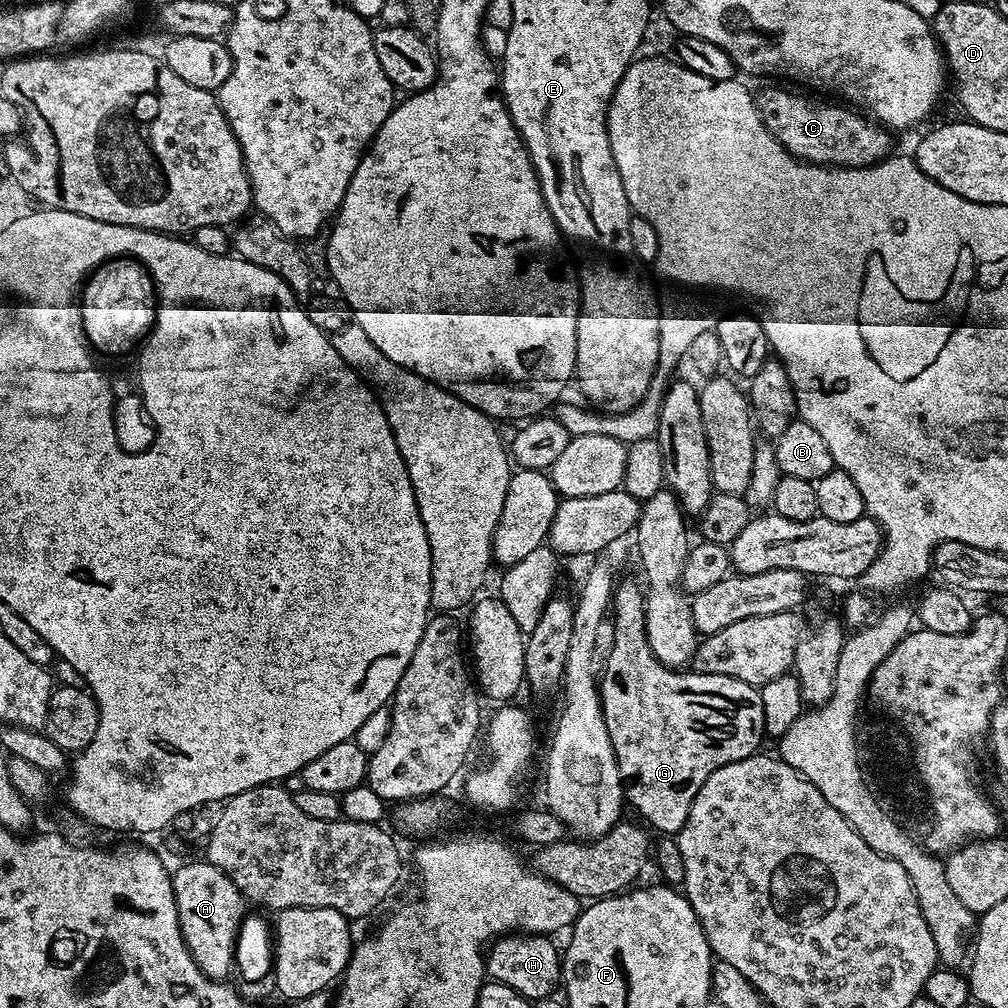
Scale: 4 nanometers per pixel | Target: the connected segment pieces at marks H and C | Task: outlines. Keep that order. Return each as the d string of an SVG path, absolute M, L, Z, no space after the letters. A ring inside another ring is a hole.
M509 934L501 936L487 949L486 972L489 977L522 994L533 1002L546 1000L557 991L562 980L562 952L555 939L544 934Z
M768 88L756 96L756 108L770 134L774 134L784 149L799 160L834 168L865 168L885 159L892 144L888 137L891 136L889 129L851 107L836 104L811 100L808 96L787 92L784 88Z

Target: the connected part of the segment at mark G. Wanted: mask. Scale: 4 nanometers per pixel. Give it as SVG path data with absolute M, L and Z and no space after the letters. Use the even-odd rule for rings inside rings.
M621 579L615 585L615 591L612 593L611 598L610 608L612 613L610 624L612 620L612 645L608 648L608 657L604 660L604 668L602 664L602 675L598 680L601 710L604 714L606 729L609 731L610 742L613 743L618 770L623 780L624 794L630 808L632 804L633 810L641 816L639 819L649 829L655 830L657 828L660 832L678 834L690 814L690 806L694 802L698 790L702 790L702 782L706 782L706 778L710 778L710 774L714 774L714 770L726 766L730 762L738 762L747 756L757 755L759 748L756 747L759 746L760 736L762 737L762 733L764 732L762 698L760 697L760 689L757 685L738 682L738 678L726 678L726 674L702 674L701 672L693 672L691 670L673 670L666 667L665 664L660 664L658 658L654 658L654 654L650 650L650 642L646 638L646 618L644 617L645 589L642 587L639 579L636 579L637 581L623 580Z

